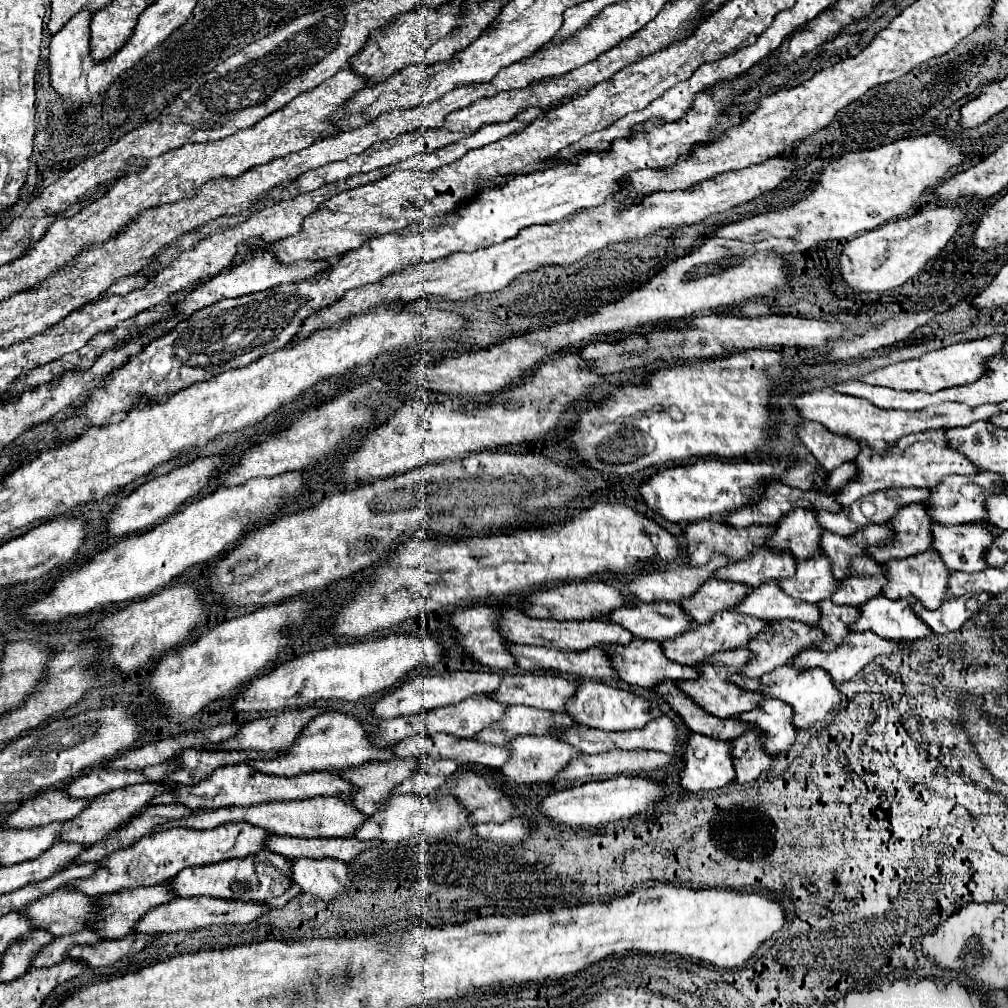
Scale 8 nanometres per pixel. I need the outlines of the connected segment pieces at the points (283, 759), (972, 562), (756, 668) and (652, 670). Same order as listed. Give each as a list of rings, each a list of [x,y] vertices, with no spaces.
[[[324,712],[312,718],[312,722],[308,722],[308,726],[300,732],[296,742],[288,750],[280,752],[270,760],[248,760],[246,764],[252,766],[254,770],[272,776],[298,776],[316,770],[336,772],[344,770],[346,766],[360,766],[360,762],[370,762],[370,760],[388,760],[388,750],[376,750],[366,740],[366,728],[362,726],[362,722],[354,720],[352,716],[340,712]]]
[[[932,524],[932,548],[952,572],[980,572],[988,568],[984,562],[984,550],[996,536],[990,526],[960,524],[960,526],[934,526]]]
[[[792,620],[768,622],[768,626],[746,644],[746,650],[750,650],[750,658],[744,664],[744,668],[740,670],[740,674],[748,676],[748,678],[760,678],[762,674],[772,672],[776,666],[784,666],[800,650],[816,644],[818,640],[822,640],[822,632],[816,626],[806,626],[802,622],[792,622]]]
[[[634,638],[630,644],[602,644],[602,650],[610,656],[612,668],[616,670],[618,678],[630,686],[640,686],[640,688],[652,688],[656,682],[660,680],[688,680],[688,678],[696,678],[696,668],[692,666],[682,666],[678,662],[672,662],[664,656],[664,652],[660,650],[658,642],[652,640],[642,640],[642,638]]]

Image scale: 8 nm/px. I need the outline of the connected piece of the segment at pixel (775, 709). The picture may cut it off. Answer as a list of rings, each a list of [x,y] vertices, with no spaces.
[[[764,698],[754,710],[736,714],[734,718],[758,728],[762,748],[770,756],[788,750],[796,740],[796,728],[792,726],[792,722],[788,722],[788,718],[792,718],[792,710],[788,710],[784,702],[776,702],[774,698]]]

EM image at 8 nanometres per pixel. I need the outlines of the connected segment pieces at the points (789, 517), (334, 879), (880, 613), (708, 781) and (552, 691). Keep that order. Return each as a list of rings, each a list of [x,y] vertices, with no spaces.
[[[794,510],[780,518],[774,534],[768,536],[764,544],[778,554],[790,552],[796,560],[808,560],[820,554],[820,534],[822,528],[812,510]]]
[[[294,858],[292,878],[304,890],[330,902],[336,894],[342,894],[350,882],[350,872],[344,862],[334,858]]]
[[[884,596],[870,598],[860,606],[860,618],[850,626],[854,632],[874,632],[886,640],[912,642],[930,634],[928,626],[914,616],[912,604],[914,598],[888,600]]]
[[[690,734],[684,746],[680,768],[680,788],[684,792],[716,790],[734,780],[730,742],[716,742],[700,734]]]
[[[506,674],[500,678],[498,690],[490,692],[488,698],[500,704],[522,704],[540,710],[560,712],[564,702],[572,696],[576,682],[568,682],[558,676],[536,676],[536,674]]]

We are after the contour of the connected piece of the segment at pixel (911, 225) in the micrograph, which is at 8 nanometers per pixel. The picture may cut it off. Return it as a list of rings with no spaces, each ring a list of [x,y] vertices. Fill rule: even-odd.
[[[952,206],[924,208],[914,216],[886,222],[874,230],[868,230],[844,244],[838,258],[838,268],[844,282],[854,292],[886,292],[902,286],[908,278],[916,276],[930,258],[938,256],[946,242],[960,226],[962,210]]]

